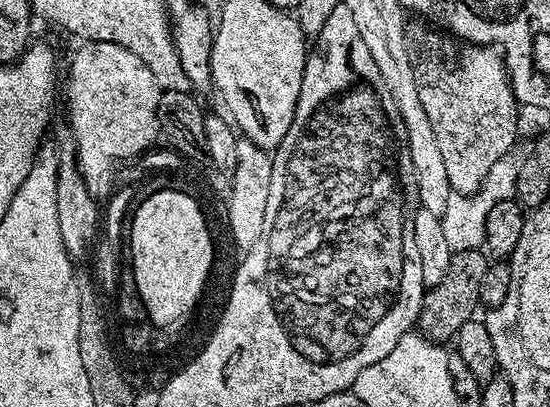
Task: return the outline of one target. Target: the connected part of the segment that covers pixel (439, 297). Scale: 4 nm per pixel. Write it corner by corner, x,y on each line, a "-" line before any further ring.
482,248
452,253
448,273
441,279
441,283
424,292
423,306
417,322
418,332
422,333
427,340
436,343
447,343
454,339
460,327
476,316
475,305
480,304
478,288
481,275
488,264
488,254

